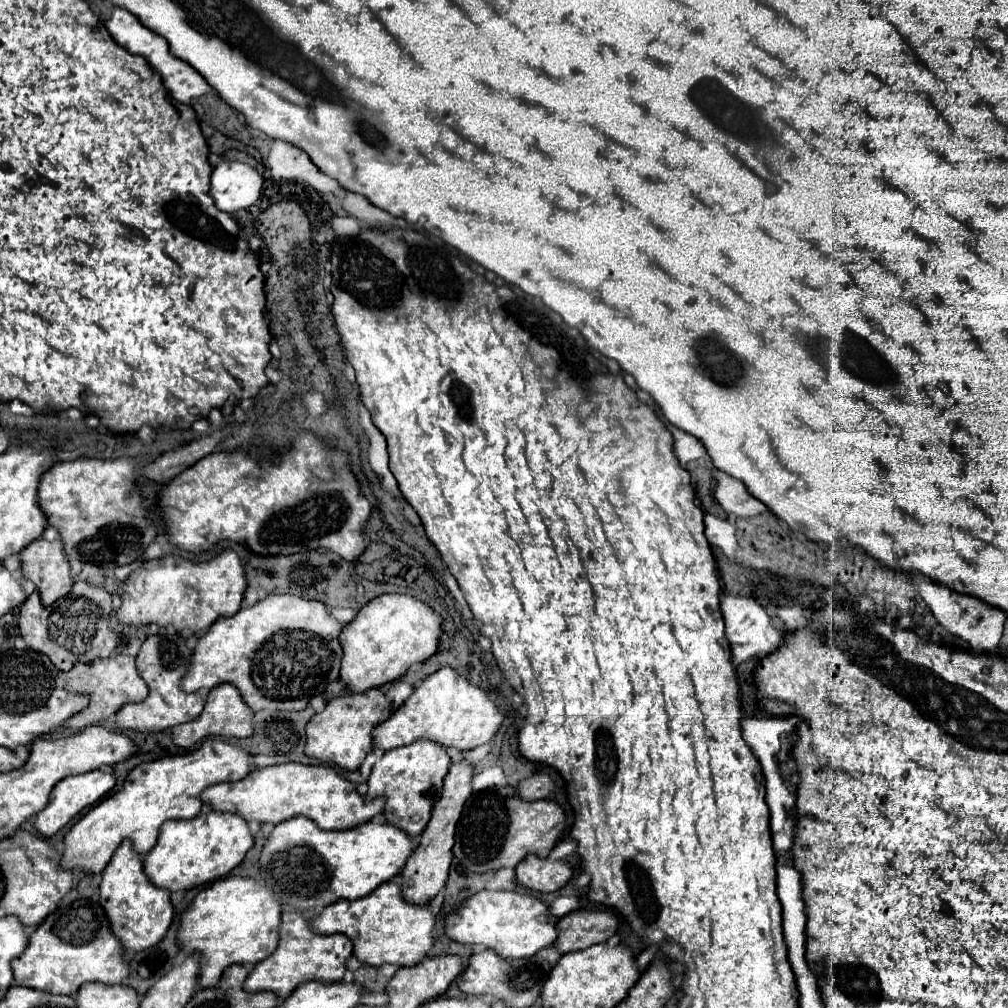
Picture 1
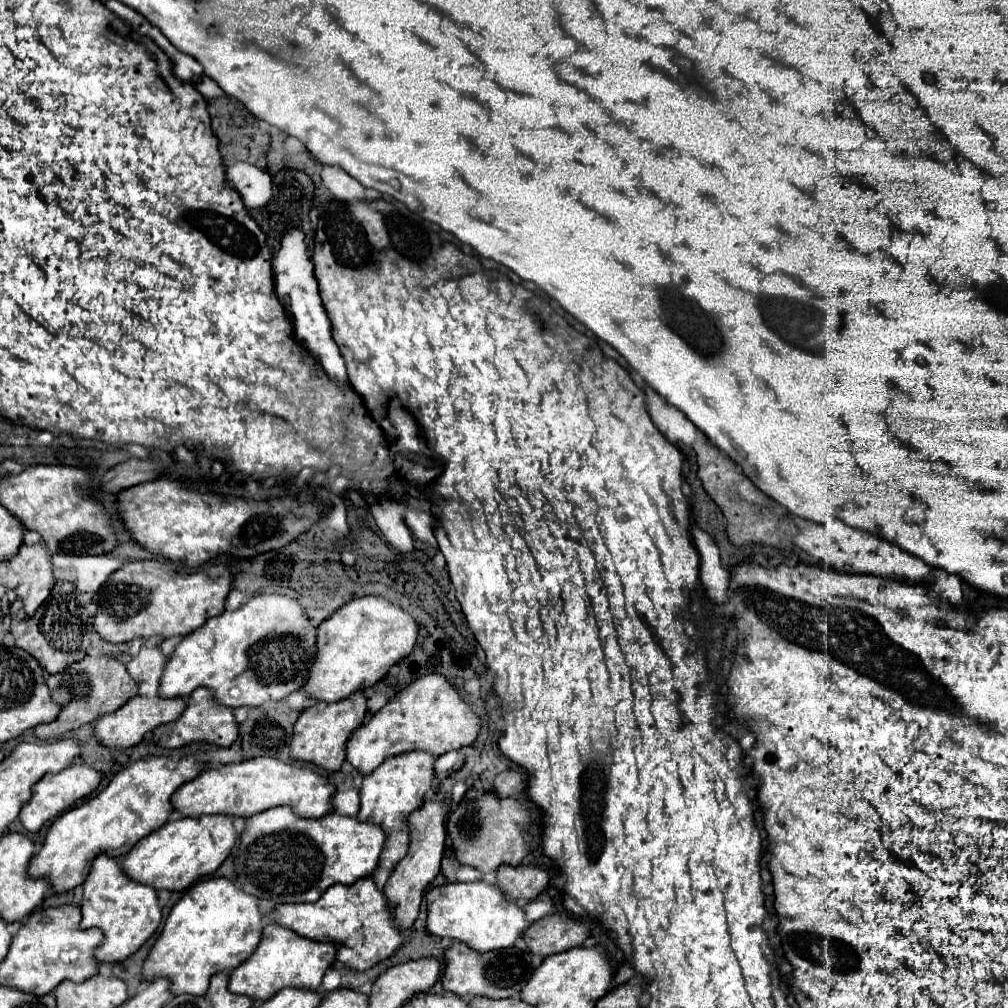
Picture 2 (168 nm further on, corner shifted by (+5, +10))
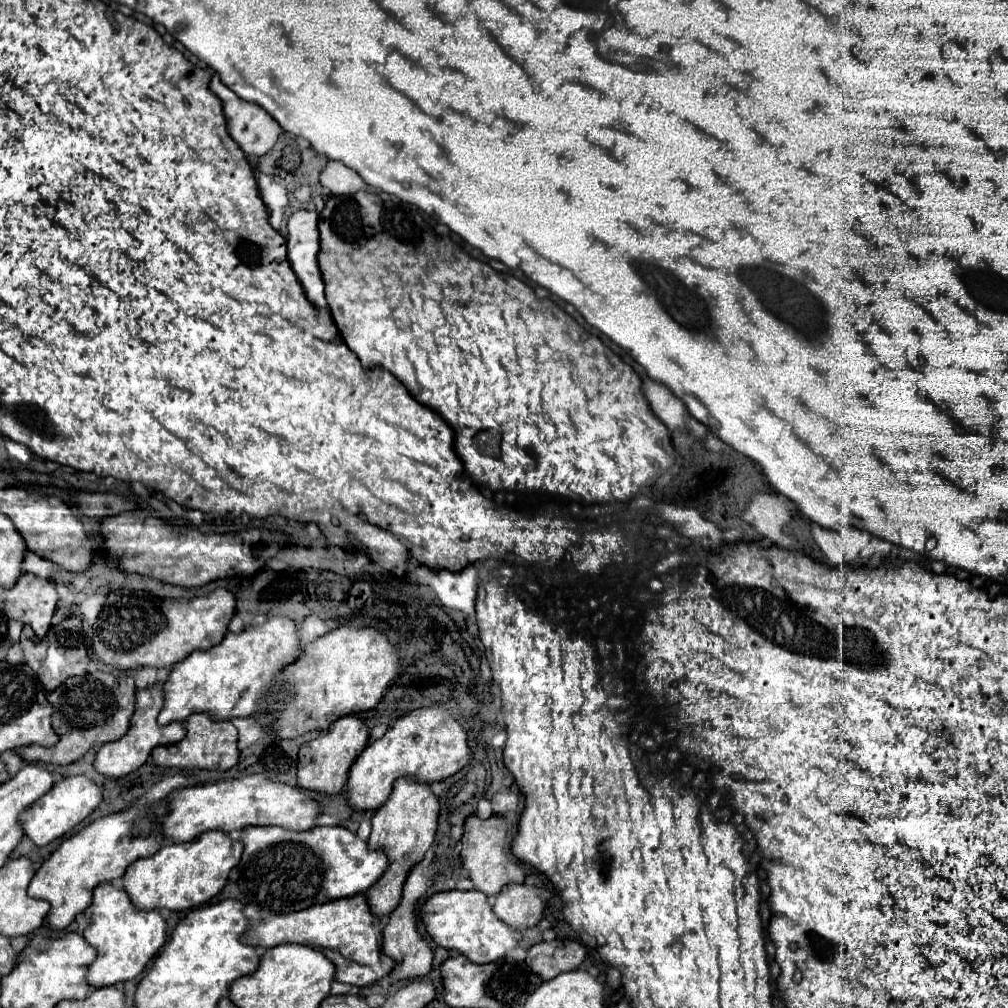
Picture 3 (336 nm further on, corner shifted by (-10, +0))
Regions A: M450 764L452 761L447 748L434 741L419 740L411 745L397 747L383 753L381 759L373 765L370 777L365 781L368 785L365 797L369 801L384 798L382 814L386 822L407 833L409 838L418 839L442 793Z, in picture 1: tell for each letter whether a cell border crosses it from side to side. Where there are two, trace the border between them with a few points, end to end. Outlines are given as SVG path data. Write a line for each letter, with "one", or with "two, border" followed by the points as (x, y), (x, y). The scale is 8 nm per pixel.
A: one

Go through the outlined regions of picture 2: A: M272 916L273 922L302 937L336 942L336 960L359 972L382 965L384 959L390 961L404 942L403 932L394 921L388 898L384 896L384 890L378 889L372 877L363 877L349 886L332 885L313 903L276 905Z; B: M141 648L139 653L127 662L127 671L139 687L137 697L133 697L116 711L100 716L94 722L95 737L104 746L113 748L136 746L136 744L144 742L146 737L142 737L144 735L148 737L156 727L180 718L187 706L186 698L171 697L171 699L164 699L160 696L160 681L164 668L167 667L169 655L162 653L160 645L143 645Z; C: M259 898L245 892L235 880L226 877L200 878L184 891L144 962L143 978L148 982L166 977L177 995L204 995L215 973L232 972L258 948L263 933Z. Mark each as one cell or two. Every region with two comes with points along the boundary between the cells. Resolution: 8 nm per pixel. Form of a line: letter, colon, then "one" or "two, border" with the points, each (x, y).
A: one
B: one
C: one

